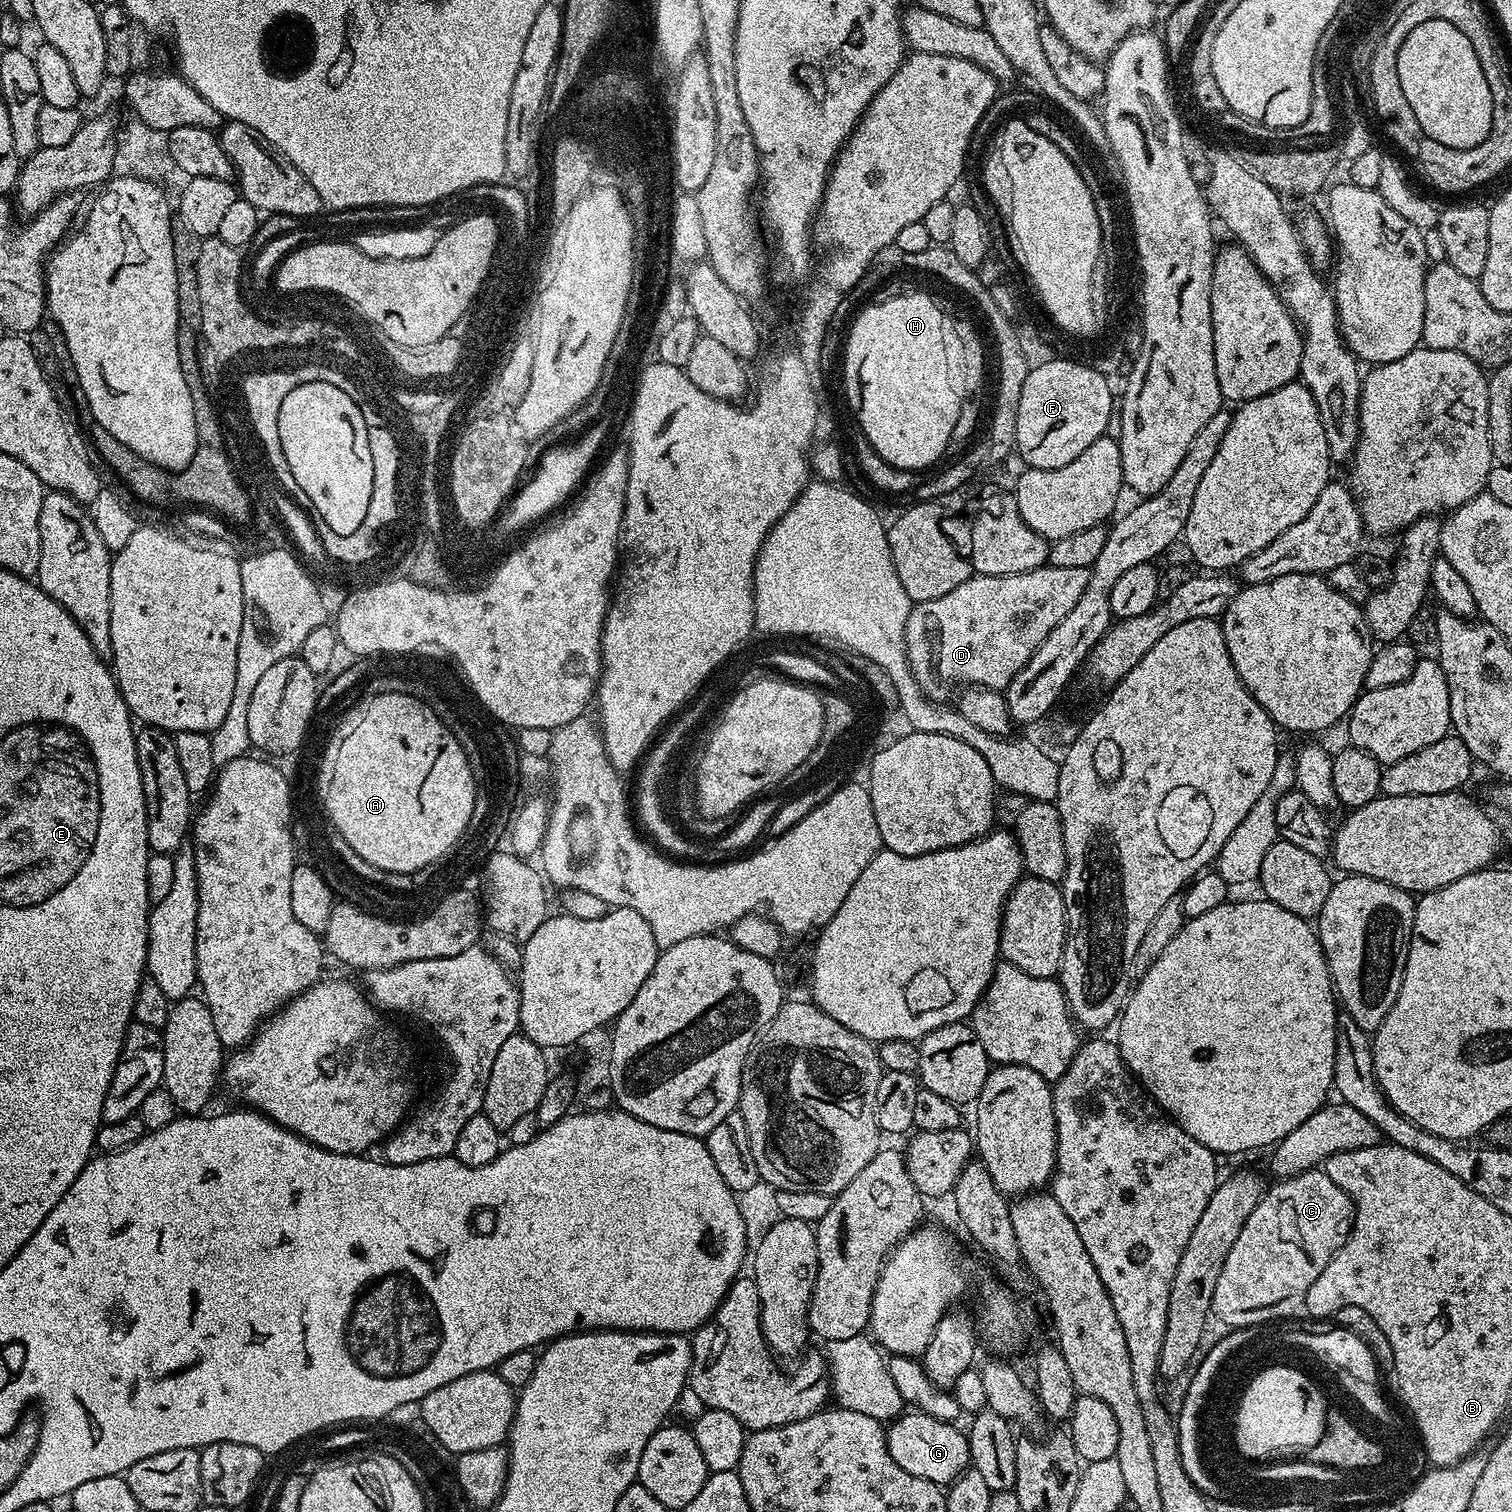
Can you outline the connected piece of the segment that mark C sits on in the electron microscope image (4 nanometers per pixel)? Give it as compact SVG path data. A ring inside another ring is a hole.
M1313 1170L1303 1172L1297 1176L1289 1176L1276 1182L1276 1185L1269 1187L1264 1195L1260 1197L1258 1206L1254 1206L1254 1211L1250 1214L1250 1218L1246 1218L1246 1226L1242 1226L1242 1231L1238 1234L1238 1239L1234 1241L1234 1246L1230 1246L1230 1254L1226 1254L1226 1262L1222 1262L1222 1274L1218 1274L1218 1282L1214 1285L1214 1298L1212 1299L1211 1315L1216 1316L1227 1327L1232 1330L1248 1330L1251 1324L1264 1324L1267 1320L1275 1320L1280 1322L1293 1314L1299 1313L1304 1306L1304 1299L1310 1290L1310 1286L1314 1286L1314 1278L1318 1278L1318 1274L1322 1274L1322 1270L1326 1270L1326 1266L1330 1262L1330 1258L1334 1258L1334 1254L1347 1242L1348 1237L1352 1235L1352 1224L1356 1220L1356 1208L1352 1205L1352 1200L1342 1190L1342 1186L1338 1186L1338 1182L1333 1182L1323 1170Z

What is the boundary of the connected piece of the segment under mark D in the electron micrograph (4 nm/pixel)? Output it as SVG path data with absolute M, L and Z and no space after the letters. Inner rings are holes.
M1045 566L1022 574L981 576L974 574L962 586L954 586L950 594L942 598L930 598L930 602L913 603L910 618L906 618L904 634L905 656L910 670L924 695L937 702L947 701L952 691L965 686L979 686L984 690L1003 690L1008 683L1030 662L1034 650L1046 642L1050 630L1074 610L1074 602L1086 590L1089 569L1054 568Z

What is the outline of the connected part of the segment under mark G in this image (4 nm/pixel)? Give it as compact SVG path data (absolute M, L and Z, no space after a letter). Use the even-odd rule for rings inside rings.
M905 1411L886 1428L890 1458L894 1458L906 1474L914 1474L914 1478L926 1478L926 1482L941 1486L951 1485L970 1464L967 1435L956 1427L955 1423L940 1421L921 1411Z

